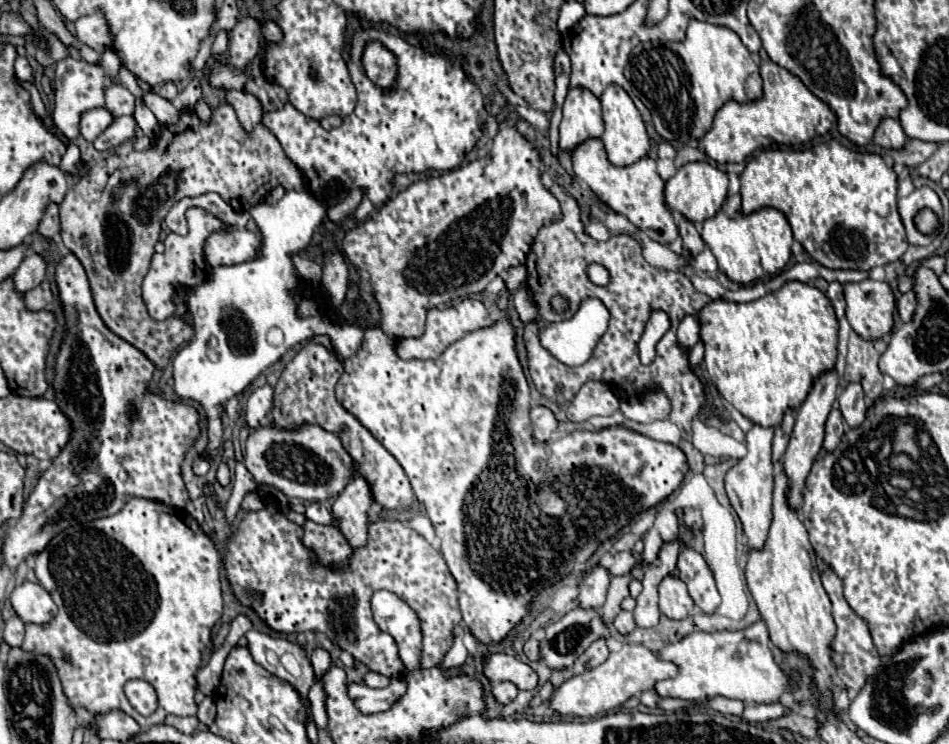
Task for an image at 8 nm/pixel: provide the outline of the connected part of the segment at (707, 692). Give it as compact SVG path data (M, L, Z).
M764 620L754 622L752 626L738 632L714 632L714 634L690 634L680 642L668 644L660 650L664 660L678 664L678 676L656 684L656 690L662 698L684 698L684 700L706 700L710 696L726 696L742 702L778 702L782 694L792 692L788 676L776 666L770 636L766 632Z

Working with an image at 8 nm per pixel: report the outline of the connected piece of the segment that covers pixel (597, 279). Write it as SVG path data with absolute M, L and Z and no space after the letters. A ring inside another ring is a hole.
M592 264L592 266L588 268L588 276L590 276L590 280L592 280L594 284L598 284L598 286L606 286L608 280L610 280L606 268L602 268L600 264Z

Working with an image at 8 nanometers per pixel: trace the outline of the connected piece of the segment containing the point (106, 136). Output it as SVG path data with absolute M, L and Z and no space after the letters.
M118 116L114 120L114 124L110 128L106 128L106 132L102 132L102 136L98 136L94 140L94 148L104 152L104 150L116 148L128 140L134 140L134 136L136 136L134 116Z

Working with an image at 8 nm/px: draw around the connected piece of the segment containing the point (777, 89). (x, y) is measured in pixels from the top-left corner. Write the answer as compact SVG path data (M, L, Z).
M770 60L760 66L760 74L764 80L764 96L750 104L738 104L734 100L724 104L714 118L712 130L700 140L706 154L718 164L744 162L752 152L772 146L800 146L836 126L838 118L832 108L816 98L798 76Z

